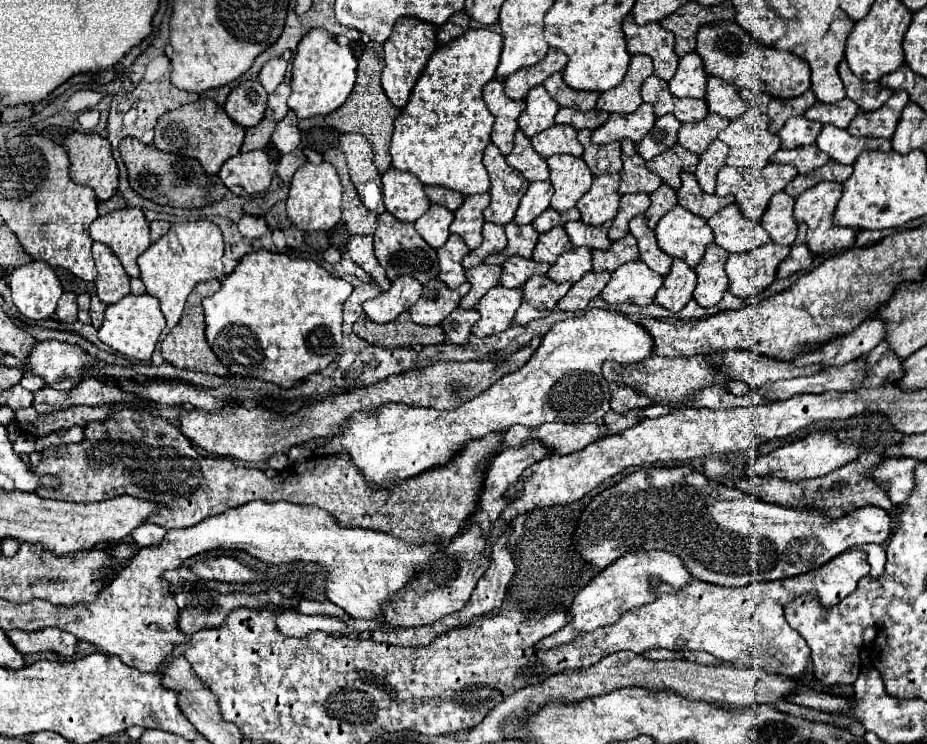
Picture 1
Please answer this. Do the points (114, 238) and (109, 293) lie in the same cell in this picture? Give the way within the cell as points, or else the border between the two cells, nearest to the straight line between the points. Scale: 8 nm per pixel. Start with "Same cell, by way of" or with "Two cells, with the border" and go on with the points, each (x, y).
Two cells, with the border (94, 242), (102, 242), (105, 246), (111, 248), (130, 278)

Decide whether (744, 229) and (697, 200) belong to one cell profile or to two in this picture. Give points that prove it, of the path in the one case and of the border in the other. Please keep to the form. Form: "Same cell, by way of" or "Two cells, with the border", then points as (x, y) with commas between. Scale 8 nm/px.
Two cells, with the border (707, 219), (712, 218), (717, 212), (723, 210), (725, 206), (728, 206), (729, 204), (732, 204), (734, 202)

